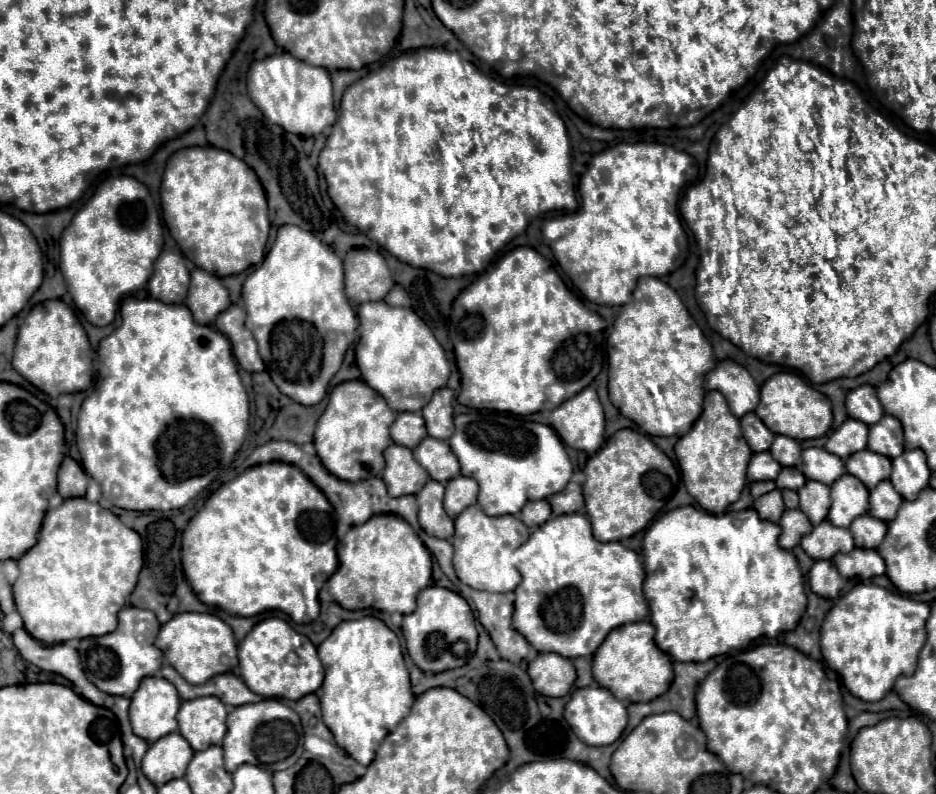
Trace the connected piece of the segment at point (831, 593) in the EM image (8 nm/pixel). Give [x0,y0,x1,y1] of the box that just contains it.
[809,560,845,600]

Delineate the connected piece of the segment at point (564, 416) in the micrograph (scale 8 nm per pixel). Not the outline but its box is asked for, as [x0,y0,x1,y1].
[549,386,605,454]

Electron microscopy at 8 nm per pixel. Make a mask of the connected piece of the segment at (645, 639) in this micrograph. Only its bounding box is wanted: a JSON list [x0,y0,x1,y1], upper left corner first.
[593,622,673,702]

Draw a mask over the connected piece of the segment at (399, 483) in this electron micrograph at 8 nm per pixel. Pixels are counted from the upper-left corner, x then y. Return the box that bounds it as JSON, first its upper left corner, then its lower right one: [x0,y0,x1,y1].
[383,444,429,496]

